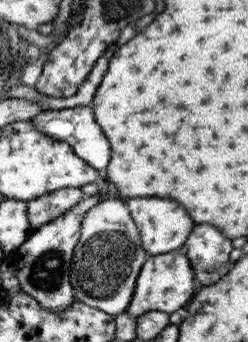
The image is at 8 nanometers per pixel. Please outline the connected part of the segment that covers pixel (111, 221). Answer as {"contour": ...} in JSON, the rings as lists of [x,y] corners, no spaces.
{"contour":[[[110,195],[110,199],[102,200],[90,209],[81,223],[79,242],[74,248],[71,261],[70,278],[76,300],[99,309],[111,316],[118,315],[128,309],[134,295],[138,273],[140,273],[148,253],[142,249],[141,237],[124,201],[118,201]]]}

